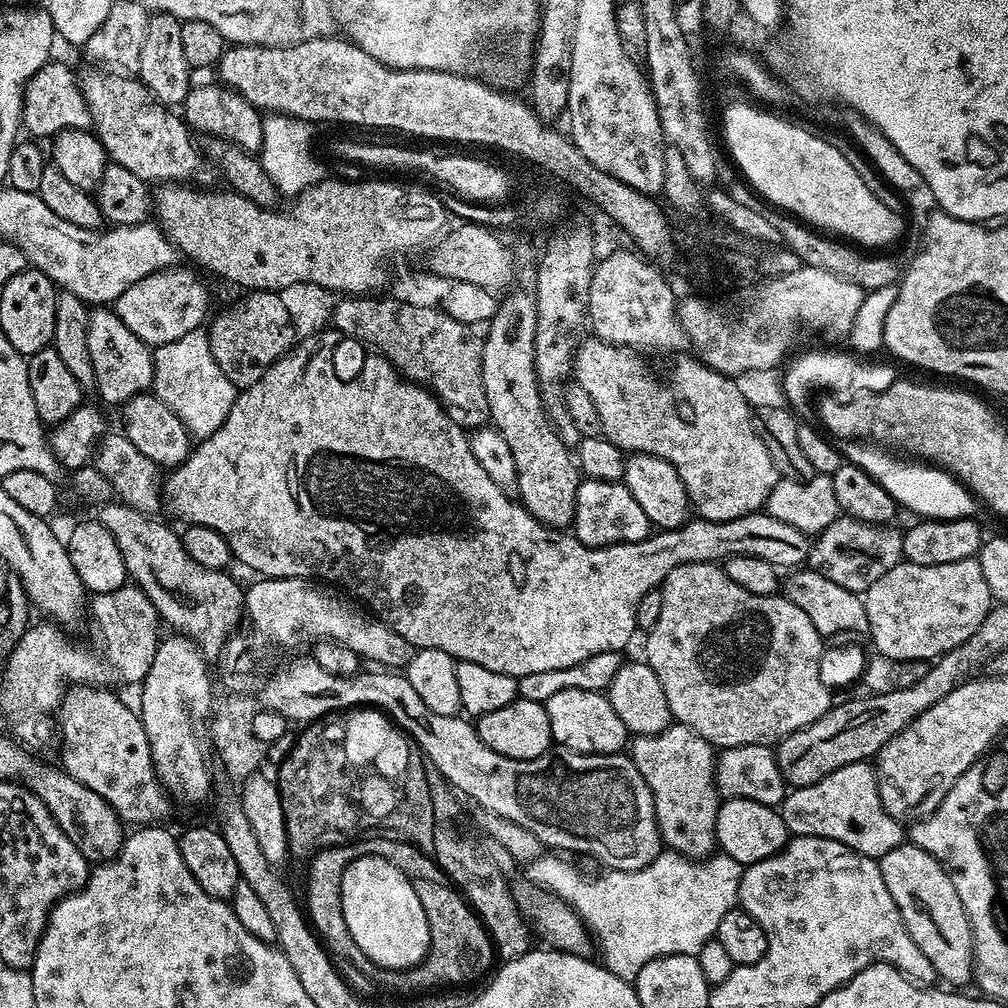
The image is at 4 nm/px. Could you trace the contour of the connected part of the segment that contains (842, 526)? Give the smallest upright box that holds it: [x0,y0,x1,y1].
[807,514,904,594]

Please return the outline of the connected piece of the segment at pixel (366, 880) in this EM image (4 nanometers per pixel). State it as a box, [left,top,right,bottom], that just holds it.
[340,856,430,972]

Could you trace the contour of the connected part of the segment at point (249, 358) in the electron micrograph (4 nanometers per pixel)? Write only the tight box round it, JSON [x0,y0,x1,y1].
[206,291,298,390]

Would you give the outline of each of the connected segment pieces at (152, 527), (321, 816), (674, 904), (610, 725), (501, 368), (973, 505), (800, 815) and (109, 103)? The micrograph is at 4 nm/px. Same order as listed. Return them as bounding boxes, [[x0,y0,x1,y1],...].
[[98,504,244,662],[274,706,434,858],[527,850,745,982],[544,690,630,756],[482,287,582,530],[840,441,978,520],[778,760,906,858],[79,66,202,182]]

